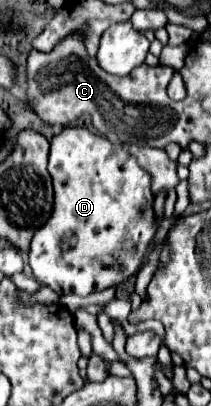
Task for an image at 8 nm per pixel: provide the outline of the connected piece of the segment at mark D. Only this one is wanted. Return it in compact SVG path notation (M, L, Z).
M66 127L50 139L48 171L54 179L54 211L50 221L32 237L28 263L34 277L58 295L68 295L70 291L90 295L92 291L120 285L138 273L158 227L152 209L154 195L150 191L150 175L140 169L136 157L132 157L124 145L112 143L88 129Z

